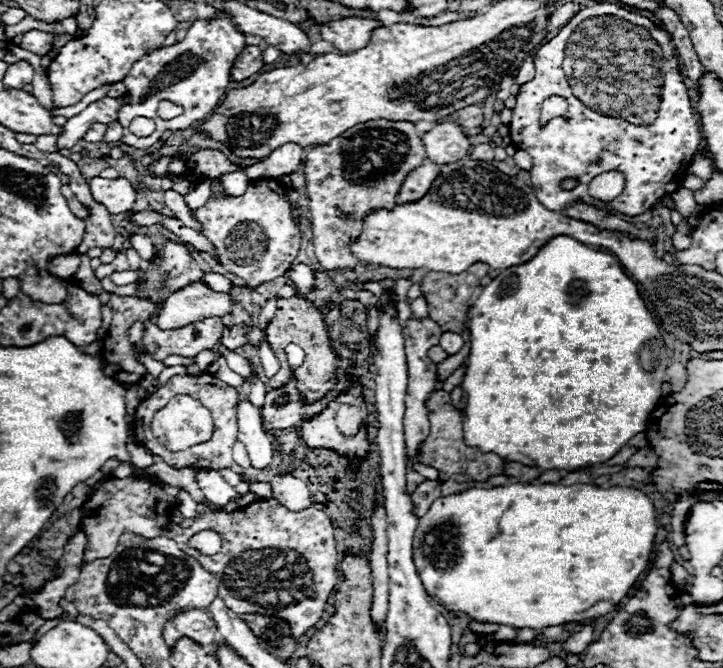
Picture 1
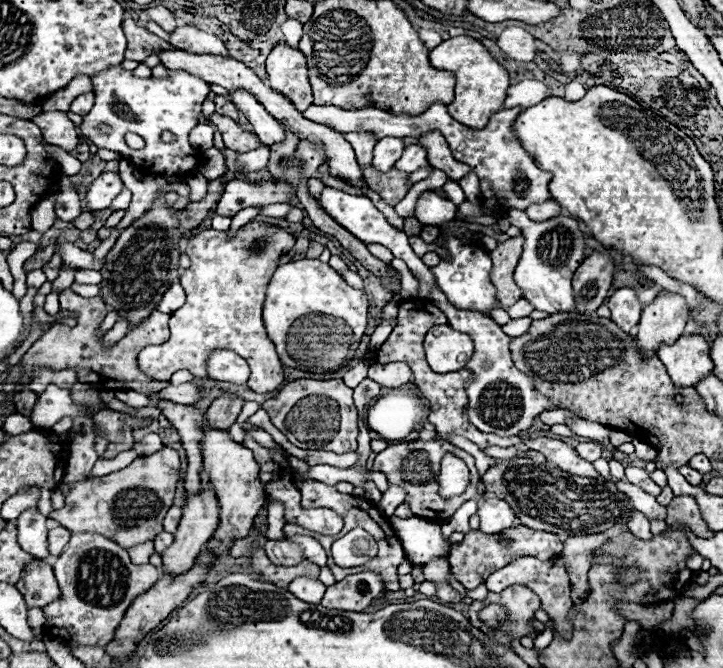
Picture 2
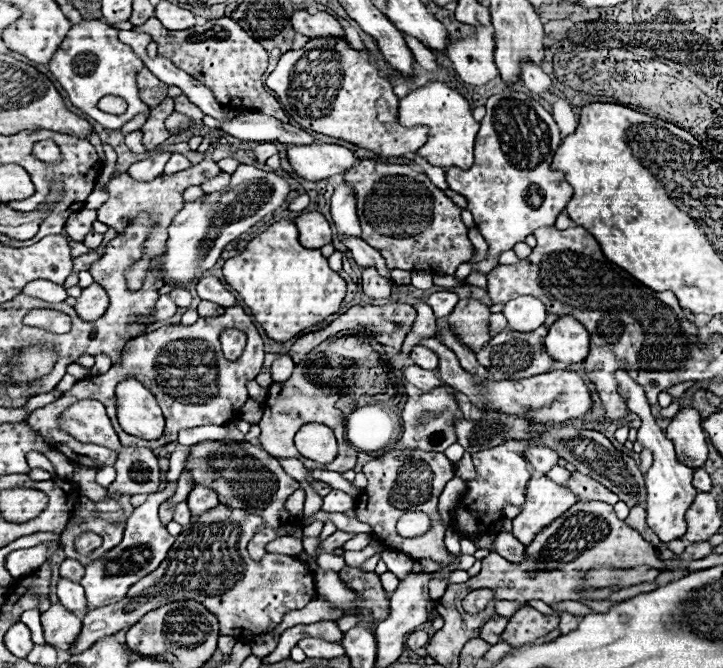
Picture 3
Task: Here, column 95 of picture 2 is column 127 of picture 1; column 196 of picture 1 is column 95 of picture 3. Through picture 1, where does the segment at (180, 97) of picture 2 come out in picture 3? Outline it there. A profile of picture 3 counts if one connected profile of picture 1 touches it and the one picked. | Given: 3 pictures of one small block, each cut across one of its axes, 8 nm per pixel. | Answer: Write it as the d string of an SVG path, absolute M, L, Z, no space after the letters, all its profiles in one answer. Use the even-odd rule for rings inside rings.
M82 20L80 24L72 24L64 42L60 44L60 50L56 50L56 54L48 62L48 68L54 74L54 78L68 92L70 102L76 108L80 108L84 114L88 114L92 120L96 120L98 124L110 130L122 128L138 112L148 112L148 106L138 96L138 88L134 80L136 70L142 66L144 64L136 58L132 48L128 48L128 44L122 44L118 40L118 30L100 20ZM106 94L122 96L128 102L126 114L110 116L106 112L100 112L98 100Z

